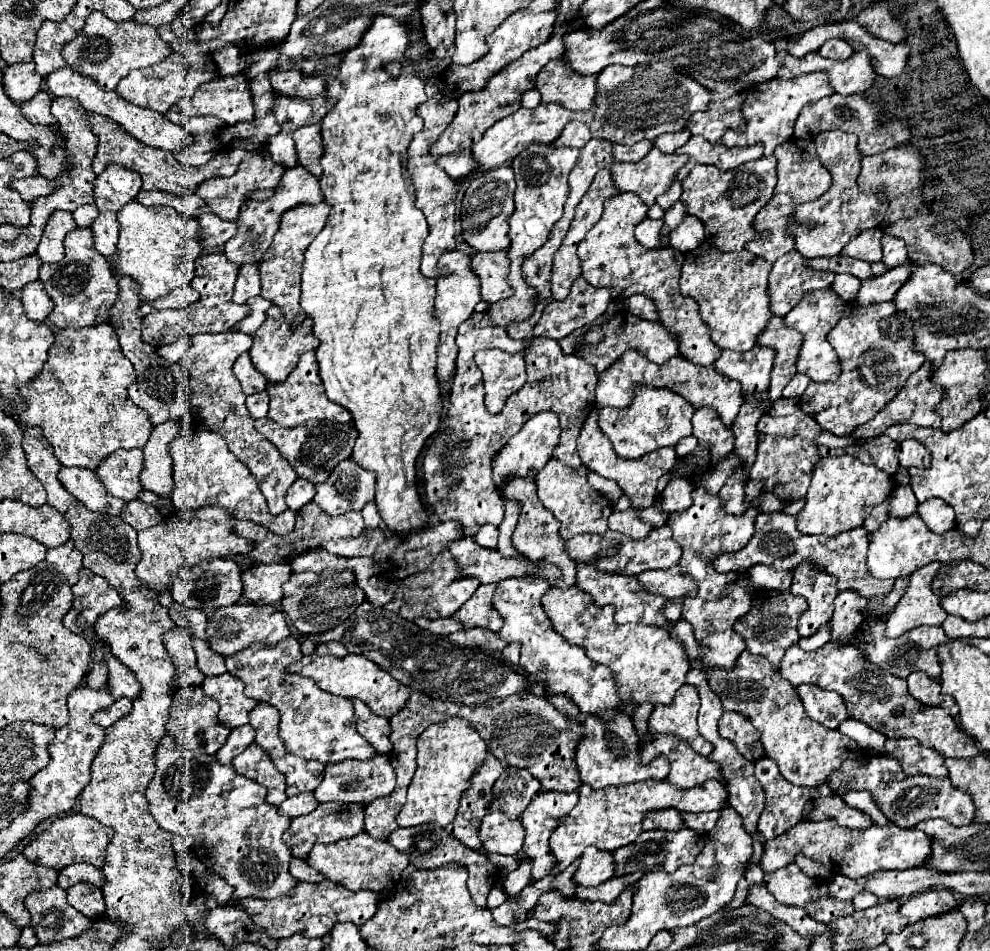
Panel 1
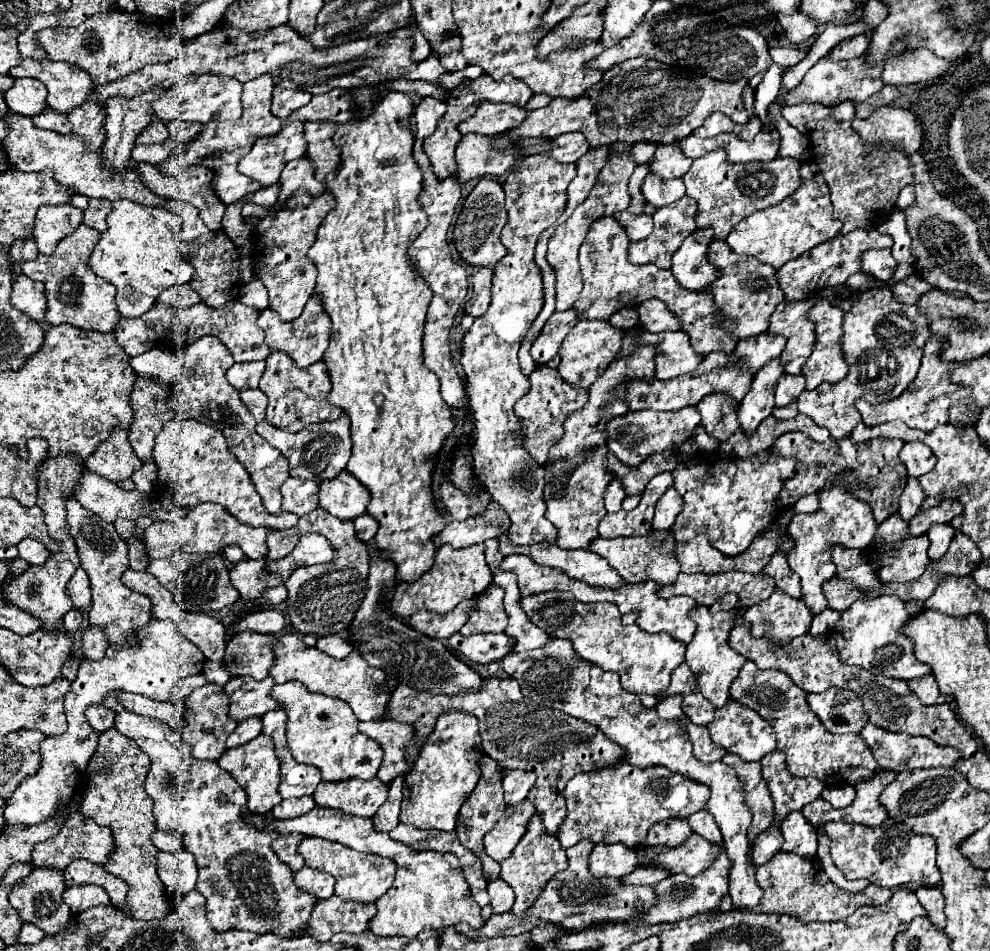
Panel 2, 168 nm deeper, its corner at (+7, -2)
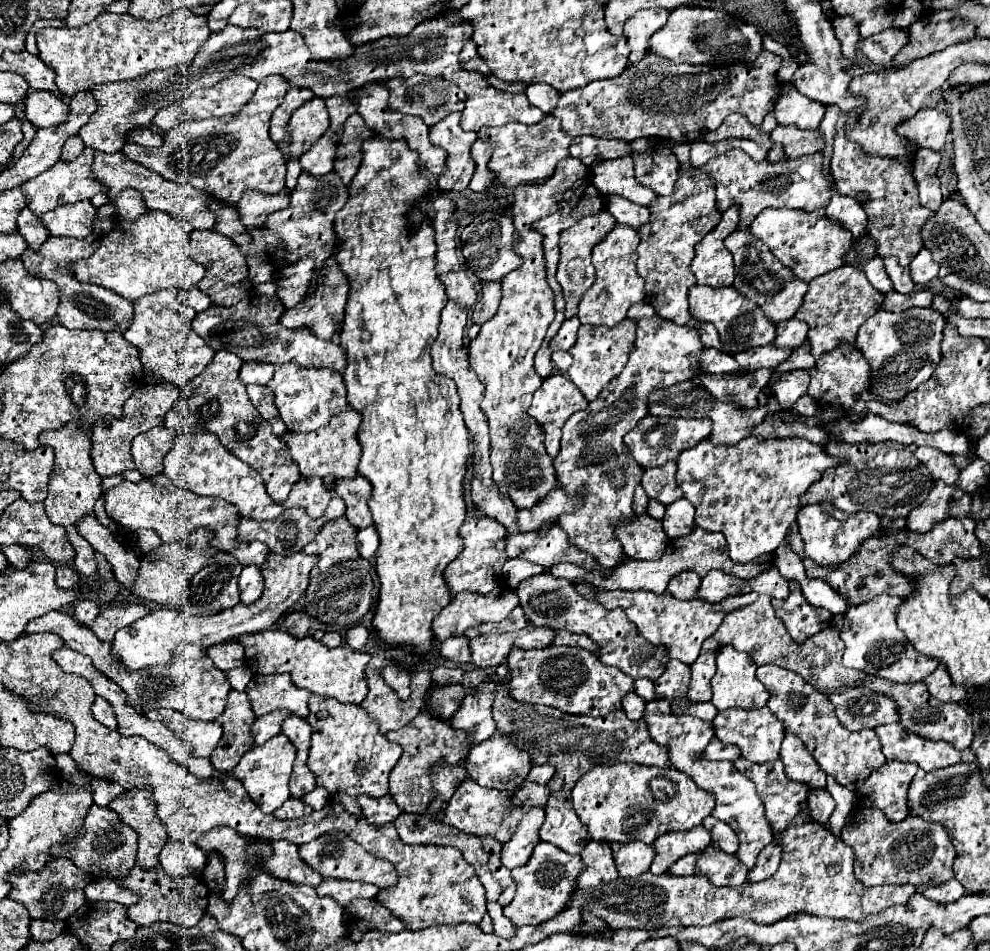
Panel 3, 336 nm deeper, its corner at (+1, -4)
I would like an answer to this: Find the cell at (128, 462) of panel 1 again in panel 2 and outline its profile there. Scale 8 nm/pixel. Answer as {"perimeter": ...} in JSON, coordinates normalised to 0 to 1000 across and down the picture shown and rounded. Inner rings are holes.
{"perimeter":[[[123,451],[113,453],[113,457],[101,466],[101,470],[87,483],[87,493],[107,502],[109,506],[121,508],[133,502],[135,495],[143,491],[143,485],[129,466],[129,455]]]}

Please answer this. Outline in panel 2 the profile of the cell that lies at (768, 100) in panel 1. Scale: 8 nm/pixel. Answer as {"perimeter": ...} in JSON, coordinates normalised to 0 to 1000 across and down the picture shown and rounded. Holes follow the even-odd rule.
{"perimeter":[[[828,62],[814,79],[812,83],[802,91],[802,94],[790,94],[786,98],[786,102],[778,108],[776,113],[776,129],[772,129],[772,138],[782,138],[782,129],[788,127],[790,123],[790,115],[794,110],[806,110],[806,108],[828,108],[832,113],[842,113],[844,108],[859,104],[859,106],[875,106],[877,102],[881,102],[883,98],[887,98],[891,94],[891,83],[889,83],[889,70],[881,70],[881,75],[873,75],[873,66],[869,66],[867,62],[859,62],[859,64],[836,64],[836,62]]]}

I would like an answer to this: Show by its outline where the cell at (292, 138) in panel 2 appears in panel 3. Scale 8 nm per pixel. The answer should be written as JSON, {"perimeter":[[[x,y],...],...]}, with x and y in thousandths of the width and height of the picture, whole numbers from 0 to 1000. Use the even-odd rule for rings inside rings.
{"perimeter":[[[317,102],[313,106],[309,106],[301,117],[297,117],[295,125],[293,125],[293,138],[297,148],[293,152],[281,152],[287,161],[289,167],[301,167],[305,163],[305,157],[311,157],[313,152],[317,152],[317,148],[321,148],[321,144],[325,144],[325,140],[329,140],[331,136],[331,115],[327,110],[327,104]]]}

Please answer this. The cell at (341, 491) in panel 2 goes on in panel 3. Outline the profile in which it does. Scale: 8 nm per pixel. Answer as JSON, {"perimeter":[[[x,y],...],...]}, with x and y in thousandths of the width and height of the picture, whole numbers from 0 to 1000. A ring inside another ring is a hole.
{"perimeter":[[[360,499],[358,504],[341,504],[339,518],[349,529],[349,544],[360,556],[376,552],[376,542],[372,535],[372,525],[376,521],[376,510],[370,502]]]}

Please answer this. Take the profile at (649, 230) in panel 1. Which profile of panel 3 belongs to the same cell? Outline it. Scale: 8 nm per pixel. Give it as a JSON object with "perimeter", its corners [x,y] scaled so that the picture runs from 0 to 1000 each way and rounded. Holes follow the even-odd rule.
{"perimeter":[[[614,205],[612,207],[612,220],[622,228],[624,234],[638,237],[640,241],[648,239],[657,230],[655,218],[642,216],[642,213],[638,213],[638,211],[634,211],[632,207],[626,207],[626,205]]]}

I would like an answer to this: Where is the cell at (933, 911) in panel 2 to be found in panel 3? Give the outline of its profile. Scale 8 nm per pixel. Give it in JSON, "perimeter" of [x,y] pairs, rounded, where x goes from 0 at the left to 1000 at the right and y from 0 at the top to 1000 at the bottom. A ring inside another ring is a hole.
{"perimeter":[[[960,924],[952,931],[945,931],[945,933],[935,933],[933,935],[933,941],[941,947],[947,947],[947,950],[960,950],[960,947],[966,947],[974,941],[974,933],[970,931],[968,924]]]}

